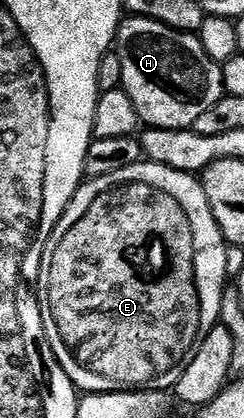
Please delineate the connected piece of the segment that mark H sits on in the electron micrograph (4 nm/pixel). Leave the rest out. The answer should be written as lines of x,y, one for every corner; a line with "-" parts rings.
127,17
118,28
116,53
120,56
122,68
121,89
128,92
132,104
136,104
139,123
156,129
188,130
196,120
204,116
226,94
222,67
204,52
204,44
197,33
174,30
163,22
151,18

